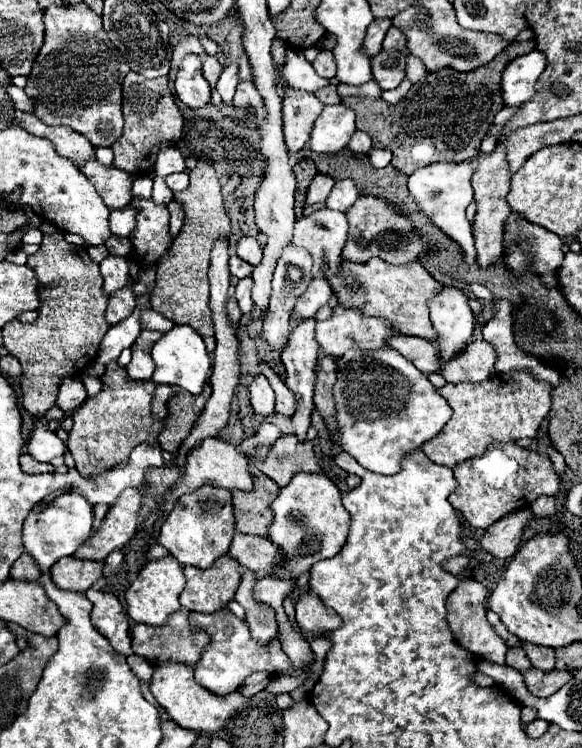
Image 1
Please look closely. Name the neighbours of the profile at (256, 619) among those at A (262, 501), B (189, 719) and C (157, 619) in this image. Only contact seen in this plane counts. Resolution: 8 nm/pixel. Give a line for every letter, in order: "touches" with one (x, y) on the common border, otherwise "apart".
A: apart
B: apart
C: apart

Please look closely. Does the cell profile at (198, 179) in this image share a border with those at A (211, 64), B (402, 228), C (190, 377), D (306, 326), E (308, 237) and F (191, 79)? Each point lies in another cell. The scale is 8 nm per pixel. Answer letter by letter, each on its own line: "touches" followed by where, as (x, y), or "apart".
A: apart
B: apart
C: touches (196, 333)
D: apart
E: apart
F: apart

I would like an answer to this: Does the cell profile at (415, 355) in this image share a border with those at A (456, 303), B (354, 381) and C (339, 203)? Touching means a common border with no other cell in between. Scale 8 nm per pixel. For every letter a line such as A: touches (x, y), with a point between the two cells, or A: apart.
A: touches (438, 352)
B: touches (407, 359)
C: apart

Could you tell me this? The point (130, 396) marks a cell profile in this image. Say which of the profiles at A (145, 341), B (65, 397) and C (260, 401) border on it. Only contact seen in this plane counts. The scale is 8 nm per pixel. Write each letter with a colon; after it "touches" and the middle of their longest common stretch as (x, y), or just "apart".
A: touches (133, 379)
B: touches (79, 407)
C: apart

